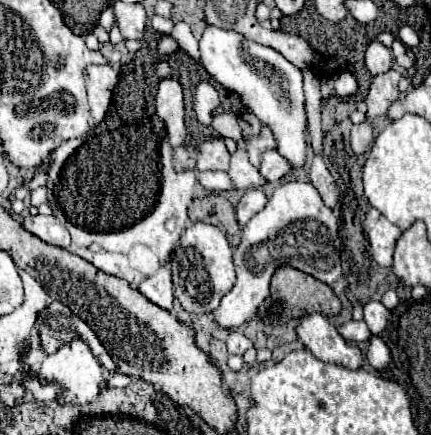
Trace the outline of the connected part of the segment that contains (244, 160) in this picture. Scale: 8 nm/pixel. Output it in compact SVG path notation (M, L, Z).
M246 138L238 140L238 146L236 146L236 152L232 154L232 160L230 160L230 170L228 170L234 186L240 190L242 188L242 178L250 178L252 182L256 182L256 186L264 186L266 184L266 178L258 172L258 168L254 168L248 160L248 152L246 152Z

